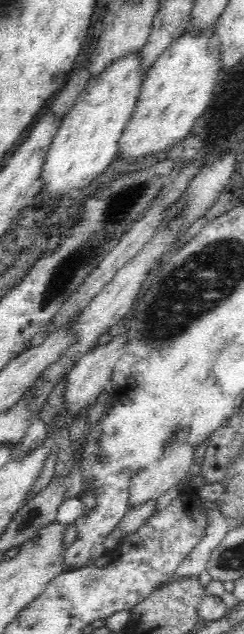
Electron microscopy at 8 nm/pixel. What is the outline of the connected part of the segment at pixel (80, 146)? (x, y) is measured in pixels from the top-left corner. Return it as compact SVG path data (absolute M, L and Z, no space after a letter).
M132 52L112 62L106 70L88 80L75 105L63 117L46 151L46 157L43 158L40 173L44 191L52 195L52 203L54 197L60 199L72 189L78 191L86 187L96 175L109 168L108 163L113 161L114 154L118 151L118 140L122 137L123 127L138 101L145 73L146 70L140 66L138 52Z

